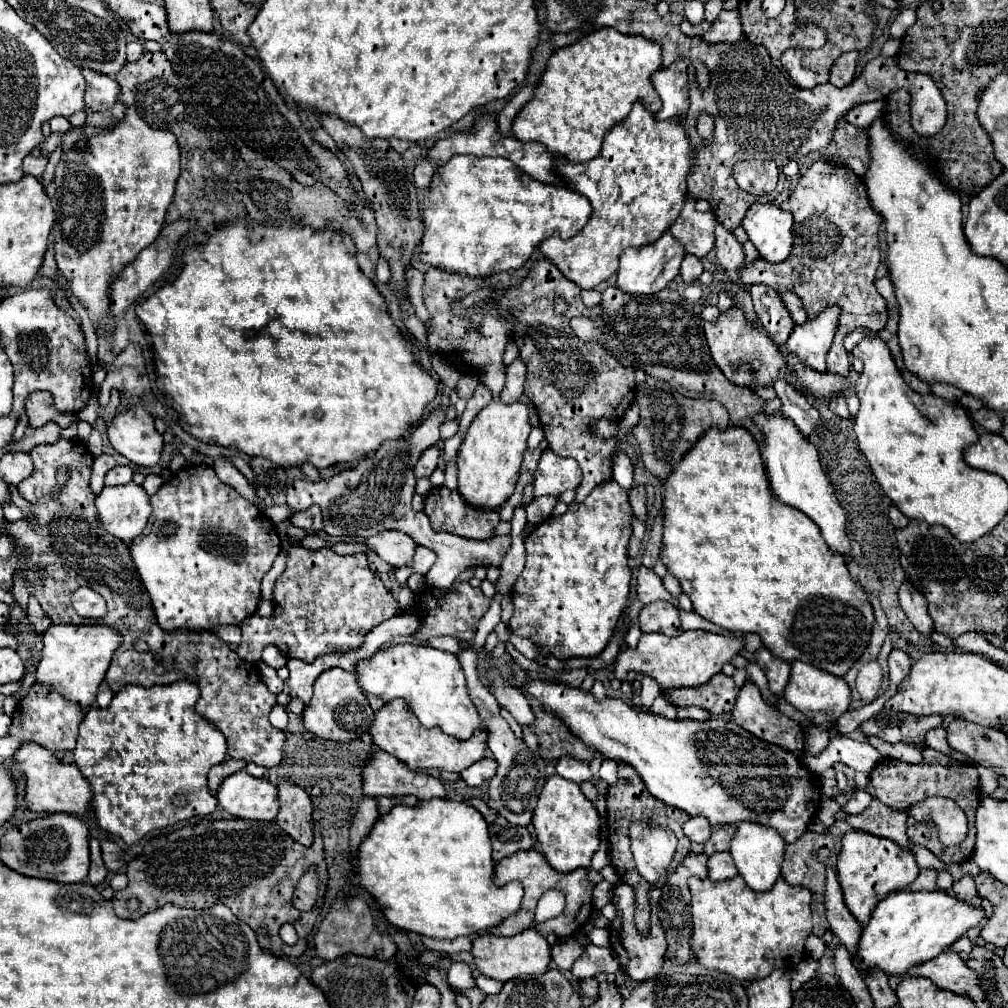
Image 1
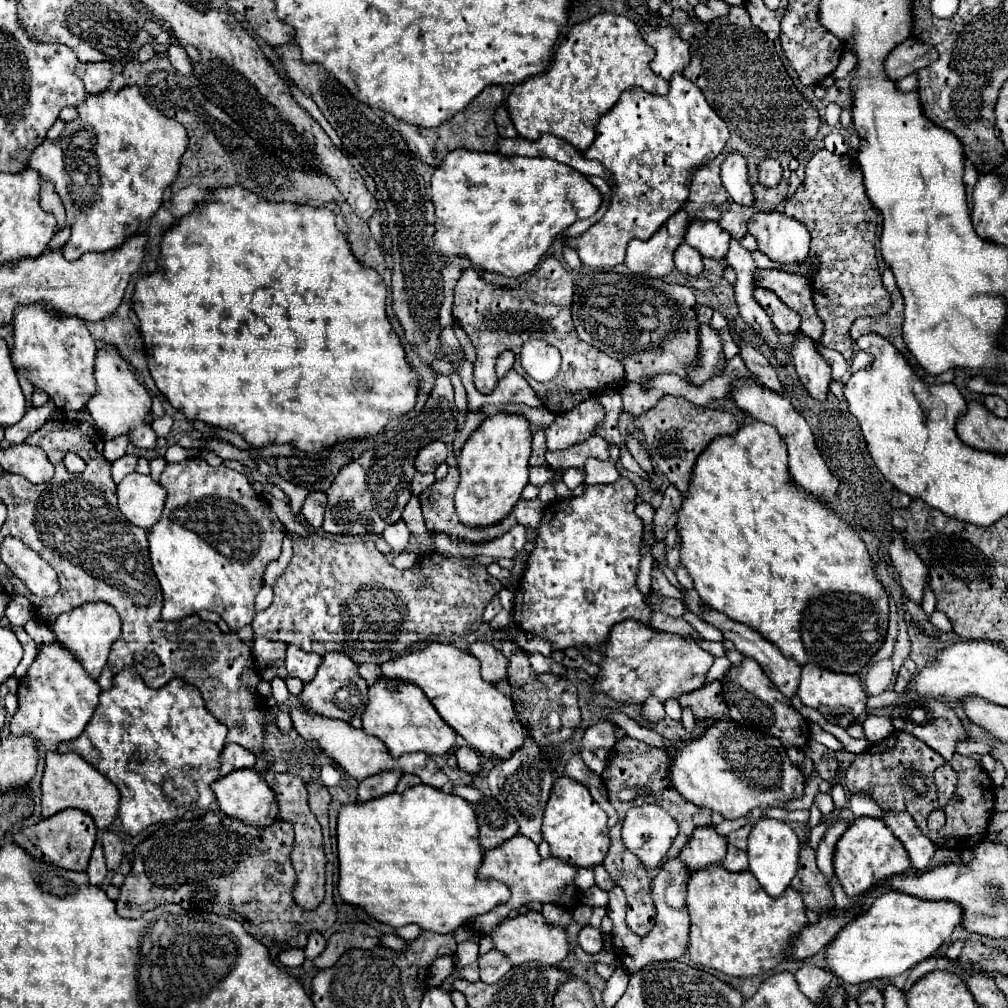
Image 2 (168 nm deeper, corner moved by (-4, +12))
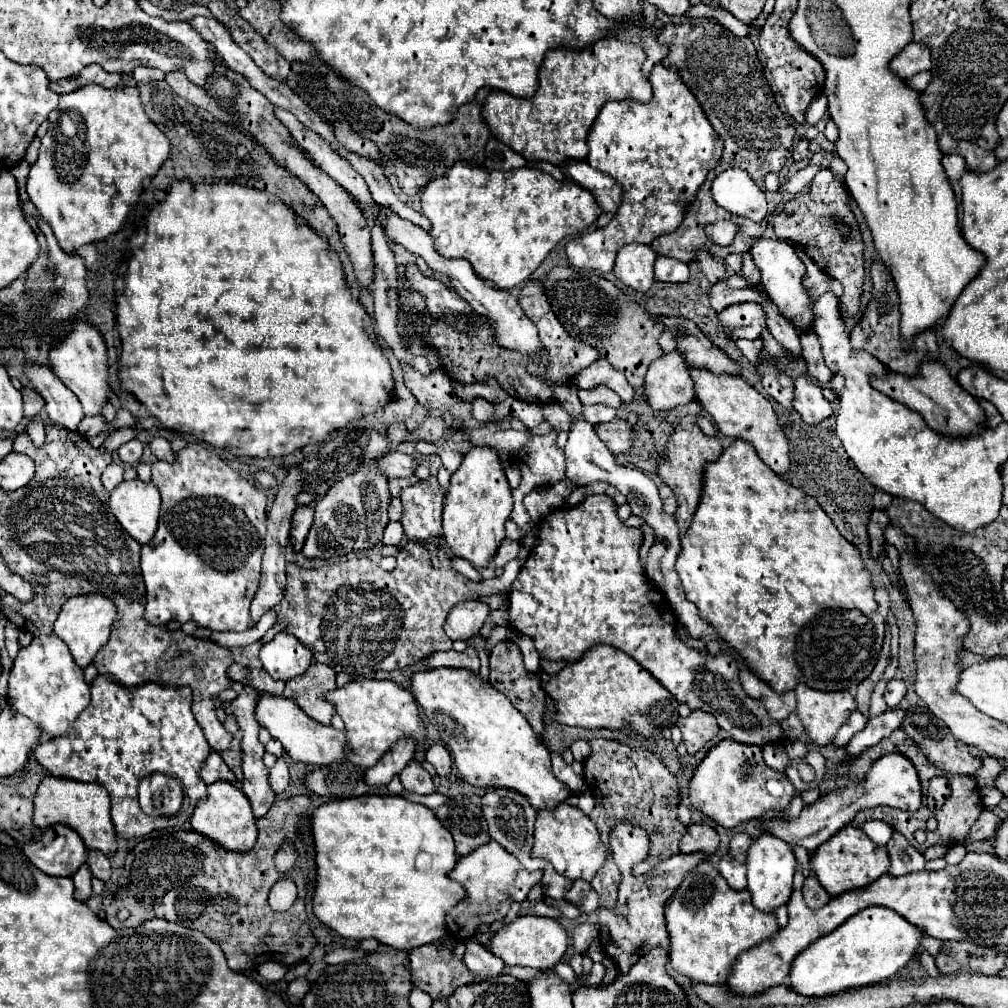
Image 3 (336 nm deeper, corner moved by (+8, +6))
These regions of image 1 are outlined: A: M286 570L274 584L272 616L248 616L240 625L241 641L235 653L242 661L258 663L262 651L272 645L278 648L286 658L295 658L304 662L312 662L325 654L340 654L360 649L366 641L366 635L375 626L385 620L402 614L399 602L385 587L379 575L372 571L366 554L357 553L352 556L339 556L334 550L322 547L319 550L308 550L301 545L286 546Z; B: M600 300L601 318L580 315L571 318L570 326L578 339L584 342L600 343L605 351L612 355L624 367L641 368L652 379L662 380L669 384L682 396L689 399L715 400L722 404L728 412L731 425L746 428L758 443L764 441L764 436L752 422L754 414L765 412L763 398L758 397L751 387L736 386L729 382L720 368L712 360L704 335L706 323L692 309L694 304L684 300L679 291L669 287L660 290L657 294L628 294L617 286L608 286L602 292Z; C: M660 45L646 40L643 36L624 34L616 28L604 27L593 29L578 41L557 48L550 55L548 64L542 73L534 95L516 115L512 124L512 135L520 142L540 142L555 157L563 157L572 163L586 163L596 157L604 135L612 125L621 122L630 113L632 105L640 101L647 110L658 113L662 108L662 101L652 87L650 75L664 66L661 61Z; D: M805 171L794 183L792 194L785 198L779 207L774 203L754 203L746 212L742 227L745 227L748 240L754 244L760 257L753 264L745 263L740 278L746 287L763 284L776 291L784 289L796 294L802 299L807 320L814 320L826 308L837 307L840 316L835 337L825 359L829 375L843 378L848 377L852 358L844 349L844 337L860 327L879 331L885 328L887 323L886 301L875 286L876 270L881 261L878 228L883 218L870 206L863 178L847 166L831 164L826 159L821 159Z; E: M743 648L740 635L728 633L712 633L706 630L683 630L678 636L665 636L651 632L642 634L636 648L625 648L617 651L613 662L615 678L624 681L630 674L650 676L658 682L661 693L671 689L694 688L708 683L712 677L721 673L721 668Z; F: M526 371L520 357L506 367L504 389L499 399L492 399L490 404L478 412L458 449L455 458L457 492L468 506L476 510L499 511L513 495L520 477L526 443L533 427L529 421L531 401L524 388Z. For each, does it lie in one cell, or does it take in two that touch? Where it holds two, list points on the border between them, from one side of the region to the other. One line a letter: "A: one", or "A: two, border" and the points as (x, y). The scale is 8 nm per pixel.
A: one
B: one
C: one
D: two, border (779, 207), (789, 211), (794, 220), (791, 253), (787, 259), (777, 263), (760, 258)
E: one
F: two, border (500, 398), (503, 403), (520, 402), (529, 404)

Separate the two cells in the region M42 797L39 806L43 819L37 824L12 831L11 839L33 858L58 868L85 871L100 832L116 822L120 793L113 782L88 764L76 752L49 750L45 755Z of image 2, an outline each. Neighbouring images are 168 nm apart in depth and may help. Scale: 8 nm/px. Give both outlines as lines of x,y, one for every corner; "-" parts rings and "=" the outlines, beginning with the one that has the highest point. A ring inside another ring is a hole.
51,749
45,757
44,776
41,779
42,797
39,802
43,818
53,816
61,810
77,809
92,816
100,832
110,829
116,822
121,799
115,784
100,774
76,752
60,753
56,749
=
67,809
48,818
43,818
37,824
18,828
12,831
11,839
19,844
33,858
46,862
58,868
85,871
88,868
93,846
99,840
99,828
96,827
92,816
83,810

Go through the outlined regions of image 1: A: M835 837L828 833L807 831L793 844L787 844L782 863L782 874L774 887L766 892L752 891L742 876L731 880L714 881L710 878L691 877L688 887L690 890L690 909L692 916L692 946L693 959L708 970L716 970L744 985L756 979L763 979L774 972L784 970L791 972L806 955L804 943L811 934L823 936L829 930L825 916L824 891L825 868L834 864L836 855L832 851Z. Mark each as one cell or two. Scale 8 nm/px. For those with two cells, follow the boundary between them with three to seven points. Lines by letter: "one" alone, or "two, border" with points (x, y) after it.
A: two, border (782, 876), (792, 886), (801, 886), (810, 892), (811, 931), (813, 933)

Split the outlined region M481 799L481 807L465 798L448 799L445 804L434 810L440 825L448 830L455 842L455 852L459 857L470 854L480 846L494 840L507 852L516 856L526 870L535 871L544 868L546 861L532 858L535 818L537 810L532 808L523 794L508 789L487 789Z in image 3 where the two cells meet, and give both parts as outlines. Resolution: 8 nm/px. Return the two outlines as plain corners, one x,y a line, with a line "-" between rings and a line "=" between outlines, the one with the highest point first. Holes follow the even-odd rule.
487,789
486,794
481,799
482,815
488,823
488,832
491,839
499,846
505,848
507,852
516,856
520,865
526,870
535,871
544,868
546,861
532,858
531,851
534,843
535,818
537,810
532,808
523,794
518,794
515,790
508,789
=
448,799
434,810
434,814
454,839
455,852
459,857
470,854
491,840
481,807
468,799

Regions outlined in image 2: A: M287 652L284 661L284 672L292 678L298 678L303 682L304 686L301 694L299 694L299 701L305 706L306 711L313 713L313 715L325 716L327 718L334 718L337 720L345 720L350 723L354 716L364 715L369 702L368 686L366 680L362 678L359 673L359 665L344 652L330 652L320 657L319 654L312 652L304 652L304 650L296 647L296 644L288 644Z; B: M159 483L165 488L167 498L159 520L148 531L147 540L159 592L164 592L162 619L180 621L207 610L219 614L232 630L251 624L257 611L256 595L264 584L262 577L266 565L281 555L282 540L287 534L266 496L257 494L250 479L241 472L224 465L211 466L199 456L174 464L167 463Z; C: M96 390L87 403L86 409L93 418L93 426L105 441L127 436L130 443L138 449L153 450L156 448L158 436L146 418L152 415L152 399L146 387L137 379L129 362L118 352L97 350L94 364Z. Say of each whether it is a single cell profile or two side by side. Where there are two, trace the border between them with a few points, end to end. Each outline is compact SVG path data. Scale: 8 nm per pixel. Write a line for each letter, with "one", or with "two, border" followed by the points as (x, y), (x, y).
A: two, border (322, 657), (315, 675), (304, 684)
B: one
C: one

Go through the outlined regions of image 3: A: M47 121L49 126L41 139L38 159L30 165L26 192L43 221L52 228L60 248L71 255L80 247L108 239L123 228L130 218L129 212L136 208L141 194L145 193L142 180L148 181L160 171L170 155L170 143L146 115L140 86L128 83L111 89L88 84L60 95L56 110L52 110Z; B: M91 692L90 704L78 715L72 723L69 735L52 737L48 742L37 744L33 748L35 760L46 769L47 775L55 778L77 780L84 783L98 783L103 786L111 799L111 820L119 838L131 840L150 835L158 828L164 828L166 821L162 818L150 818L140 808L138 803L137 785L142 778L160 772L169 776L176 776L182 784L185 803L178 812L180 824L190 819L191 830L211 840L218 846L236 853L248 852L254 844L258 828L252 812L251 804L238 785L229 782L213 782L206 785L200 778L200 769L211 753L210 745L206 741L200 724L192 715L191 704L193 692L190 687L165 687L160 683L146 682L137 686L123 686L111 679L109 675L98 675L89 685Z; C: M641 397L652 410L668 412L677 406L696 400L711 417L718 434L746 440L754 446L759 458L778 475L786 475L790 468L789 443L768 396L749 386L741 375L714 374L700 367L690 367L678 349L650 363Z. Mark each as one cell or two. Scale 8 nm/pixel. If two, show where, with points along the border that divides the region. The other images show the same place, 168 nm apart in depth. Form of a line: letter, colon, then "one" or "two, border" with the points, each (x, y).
A: one
B: two, border (207, 785), (205, 797), (195, 804), (190, 818)
C: two, border (691, 367), (688, 372), (693, 382), (695, 399)

